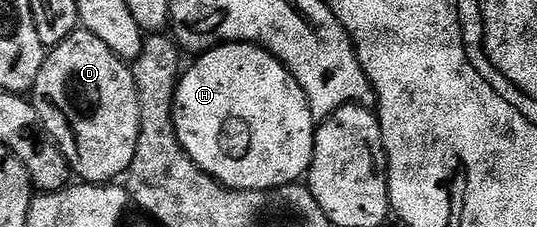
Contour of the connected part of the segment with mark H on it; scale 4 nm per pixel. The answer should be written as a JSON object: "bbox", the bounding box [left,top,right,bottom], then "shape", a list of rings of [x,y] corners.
{"bbox":[174,43,316,189],"shape":[[[235,43],[233,45],[218,45],[209,49],[207,53],[193,58],[194,66],[183,72],[178,79],[178,90],[174,92],[174,130],[178,142],[184,146],[186,153],[199,165],[209,177],[219,181],[227,189],[275,189],[281,185],[293,185],[299,179],[307,176],[310,160],[314,154],[314,134],[316,132],[316,118],[312,115],[308,99],[296,83],[293,73],[282,62],[277,61],[266,49],[259,45]]]}

